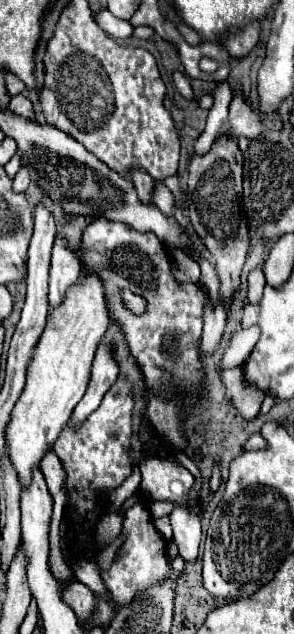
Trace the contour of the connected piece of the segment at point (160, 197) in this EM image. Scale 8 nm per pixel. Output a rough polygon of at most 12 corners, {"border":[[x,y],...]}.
{"border":[[163,180],[155,181],[153,204],[173,217],[174,197]]}

